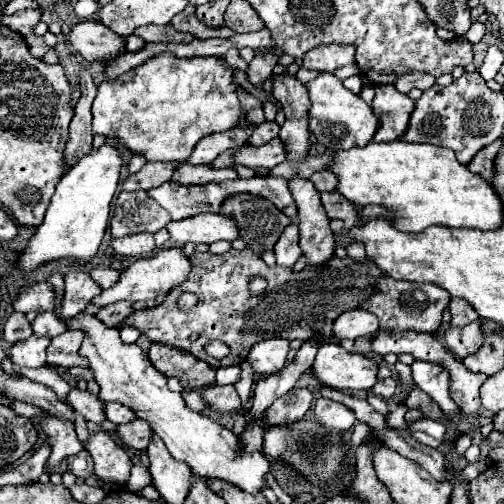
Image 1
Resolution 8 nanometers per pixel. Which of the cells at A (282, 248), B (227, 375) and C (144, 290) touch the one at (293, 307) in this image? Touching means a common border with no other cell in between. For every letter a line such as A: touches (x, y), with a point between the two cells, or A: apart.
A: touches (283, 265)
B: touches (228, 366)
C: touches (186, 277)

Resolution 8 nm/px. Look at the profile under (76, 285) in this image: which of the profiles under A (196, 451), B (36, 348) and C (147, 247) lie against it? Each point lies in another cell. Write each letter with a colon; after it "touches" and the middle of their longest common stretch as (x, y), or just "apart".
A: touches (75, 315)
B: apart
C: apart

